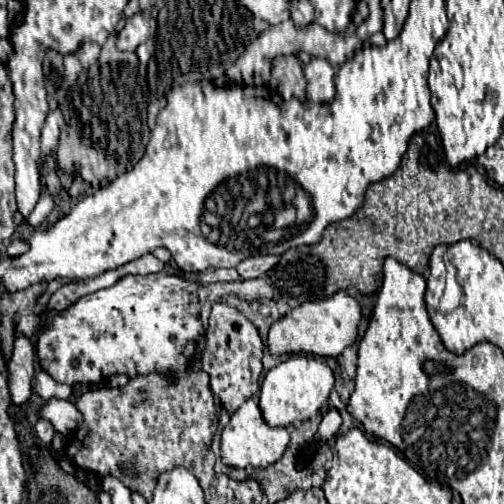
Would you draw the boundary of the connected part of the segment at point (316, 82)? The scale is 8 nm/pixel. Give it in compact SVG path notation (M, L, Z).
M313 57L305 67L303 75L307 79L307 95L319 101L331 101L335 97L335 69L327 61Z

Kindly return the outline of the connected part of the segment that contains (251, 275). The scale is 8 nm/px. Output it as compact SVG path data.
M259 255L259 257L249 257L237 265L237 271L241 279L257 279L263 273L267 273L275 263L279 261L277 255Z

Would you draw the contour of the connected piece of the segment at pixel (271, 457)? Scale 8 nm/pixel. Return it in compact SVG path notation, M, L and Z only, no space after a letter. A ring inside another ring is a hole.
M249 399L233 413L229 423L221 431L221 461L229 467L263 469L281 459L283 451L287 449L287 443L289 433L283 427L269 427L261 417L259 405Z

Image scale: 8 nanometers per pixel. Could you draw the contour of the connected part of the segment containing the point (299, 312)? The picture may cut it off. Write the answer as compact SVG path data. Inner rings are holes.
M339 291L329 299L303 303L291 309L291 313L281 317L279 321L275 321L269 327L267 349L271 355L309 353L309 355L319 355L319 357L337 357L341 355L345 347L355 343L359 319L361 319L359 303L345 291Z

